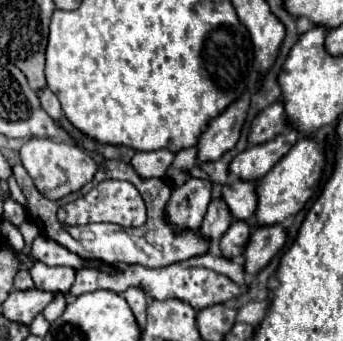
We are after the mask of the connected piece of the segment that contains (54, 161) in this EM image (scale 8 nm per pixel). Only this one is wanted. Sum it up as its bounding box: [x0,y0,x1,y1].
[19,138,99,200]

